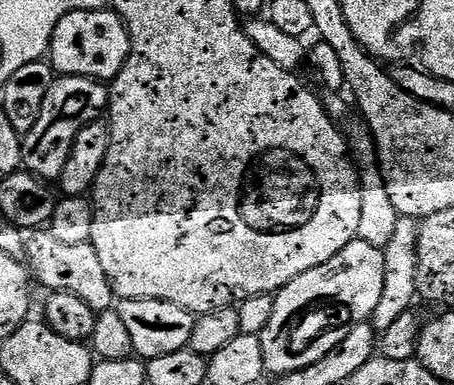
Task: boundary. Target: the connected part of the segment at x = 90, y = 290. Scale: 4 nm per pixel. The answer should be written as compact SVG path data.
M34 230L26 241L25 263L38 280L50 292L67 292L76 294L76 298L84 298L94 312L109 312L115 307L116 297L108 282L108 274L104 274L104 266L100 266L100 258L96 258L96 250L90 243L72 246L69 242L60 242L49 230Z

